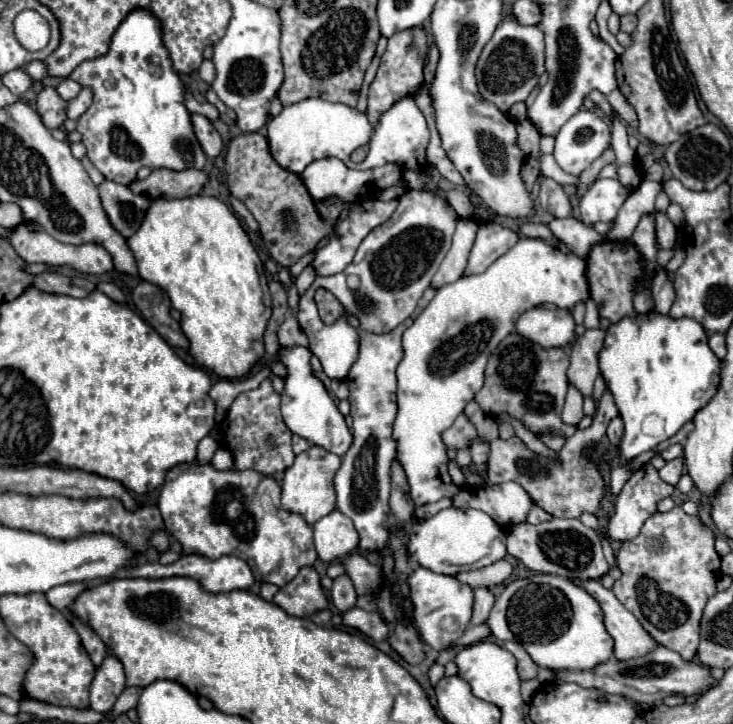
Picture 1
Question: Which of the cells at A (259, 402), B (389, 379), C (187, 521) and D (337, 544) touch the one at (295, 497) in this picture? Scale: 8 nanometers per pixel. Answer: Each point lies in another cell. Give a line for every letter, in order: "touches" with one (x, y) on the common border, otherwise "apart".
A: touches (290, 466)
B: touches (335, 490)
C: touches (287, 509)
D: touches (323, 515)

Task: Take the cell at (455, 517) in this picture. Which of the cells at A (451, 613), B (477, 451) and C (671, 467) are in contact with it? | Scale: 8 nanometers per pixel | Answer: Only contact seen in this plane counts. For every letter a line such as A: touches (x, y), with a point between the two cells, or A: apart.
A: touches (435, 571)
B: apart
C: apart

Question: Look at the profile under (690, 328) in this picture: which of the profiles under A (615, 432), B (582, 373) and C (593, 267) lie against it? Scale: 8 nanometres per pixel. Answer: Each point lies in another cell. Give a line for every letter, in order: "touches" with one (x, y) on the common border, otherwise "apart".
A: touches (622, 434)
B: touches (598, 353)
C: touches (624, 316)

